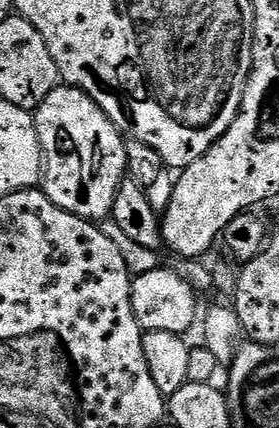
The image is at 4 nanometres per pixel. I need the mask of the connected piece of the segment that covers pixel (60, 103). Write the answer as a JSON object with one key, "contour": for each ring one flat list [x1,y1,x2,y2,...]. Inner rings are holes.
{"contour":[[56,85,34,115,43,152,42,193,57,207,81,219,96,223,108,220,113,199,117,199,117,191,128,176,124,134,85,91,72,85]]}

